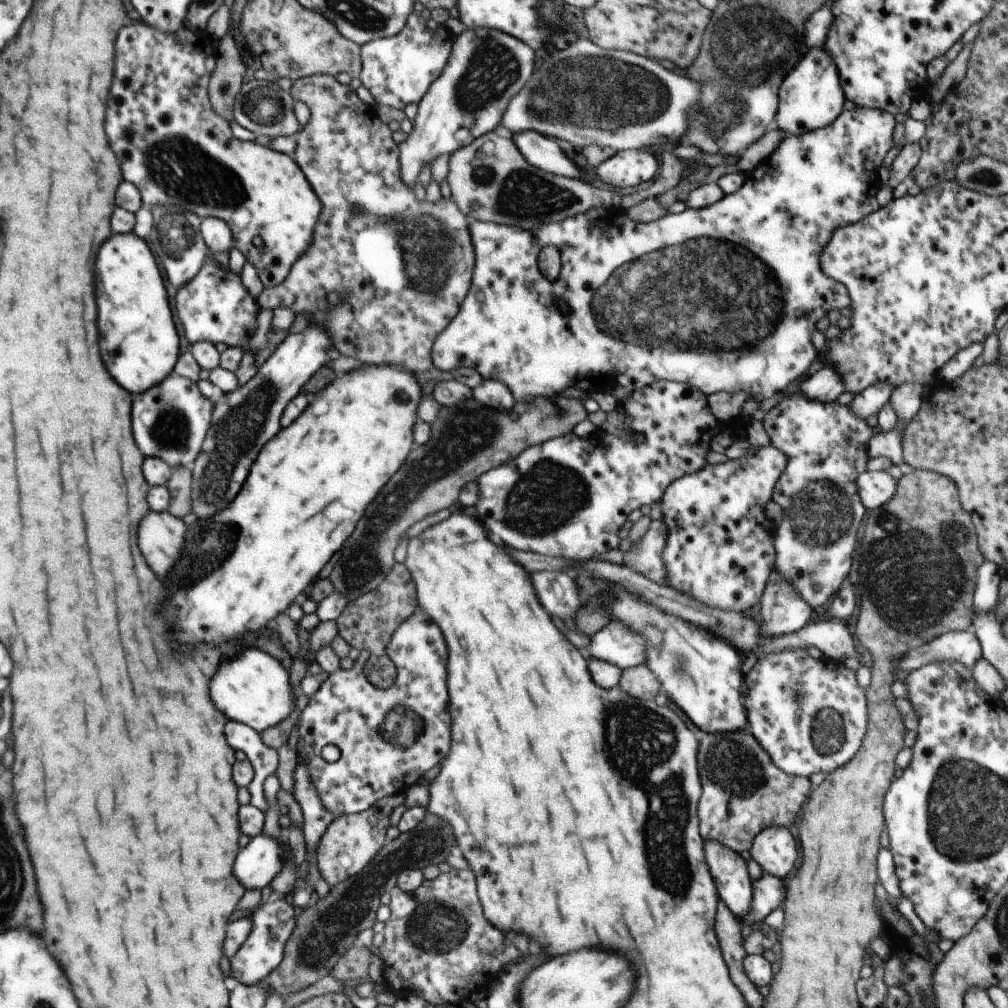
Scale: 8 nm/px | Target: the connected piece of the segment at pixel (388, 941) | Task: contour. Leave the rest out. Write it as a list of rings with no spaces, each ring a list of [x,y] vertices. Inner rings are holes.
[[[452,868],[451,872],[440,873],[435,879],[424,879],[413,891],[403,891],[398,886],[388,891],[391,894],[391,914],[385,922],[384,942],[375,950],[383,960],[384,990],[390,990],[398,999],[416,995],[435,1007],[464,1004],[473,992],[488,990],[508,963],[515,964],[528,952],[526,936],[500,932],[486,920],[478,898],[476,875],[470,868]]]

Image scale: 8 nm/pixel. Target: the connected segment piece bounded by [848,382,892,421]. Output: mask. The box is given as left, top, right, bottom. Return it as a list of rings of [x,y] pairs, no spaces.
[[[874,383],[860,394],[857,394],[848,405],[850,410],[861,419],[866,421],[872,414],[876,416],[879,410],[891,399],[891,386],[884,383]]]

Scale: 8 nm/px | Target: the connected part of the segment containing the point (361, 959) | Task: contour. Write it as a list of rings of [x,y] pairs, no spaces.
[[[354,944],[338,959],[330,975],[345,985],[352,985],[368,978],[371,954],[372,950],[363,944]]]

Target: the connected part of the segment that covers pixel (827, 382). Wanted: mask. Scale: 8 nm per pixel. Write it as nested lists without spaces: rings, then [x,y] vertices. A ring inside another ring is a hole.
[[[823,367],[801,382],[799,394],[821,403],[834,403],[845,392],[839,374],[830,367]]]

